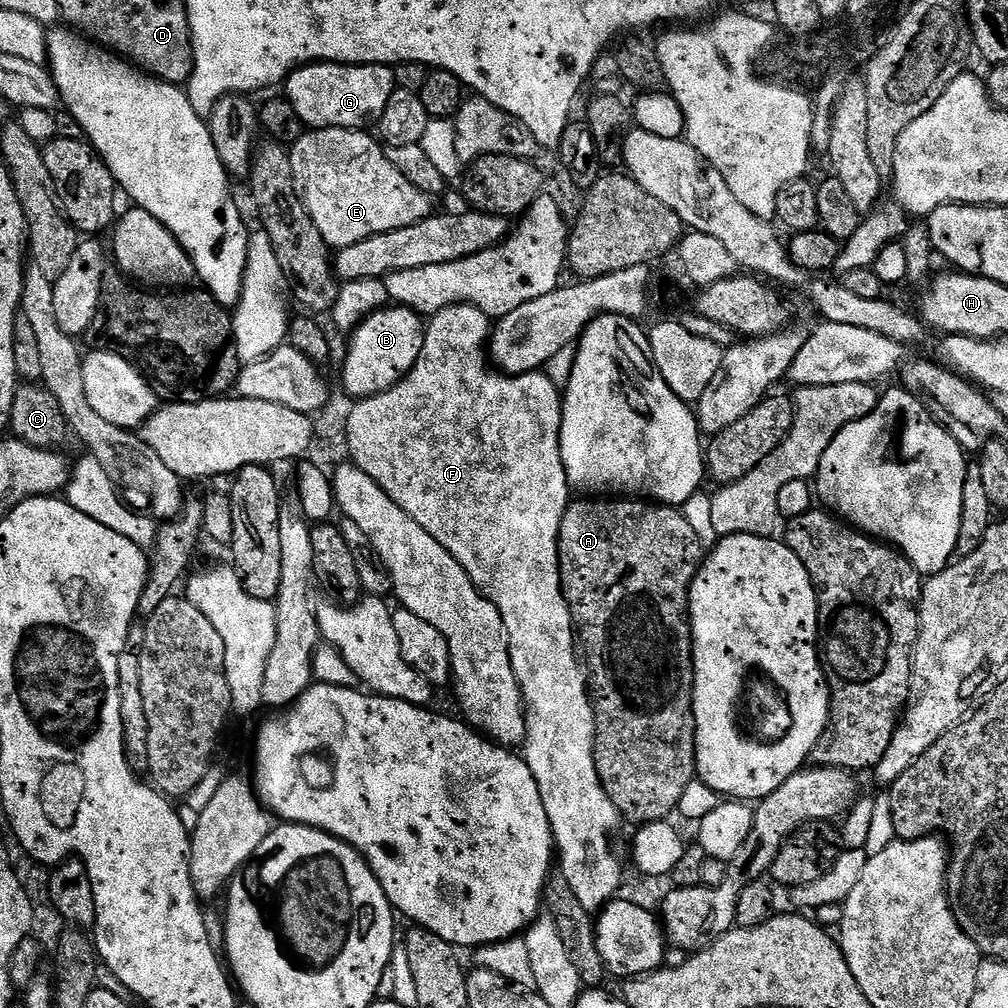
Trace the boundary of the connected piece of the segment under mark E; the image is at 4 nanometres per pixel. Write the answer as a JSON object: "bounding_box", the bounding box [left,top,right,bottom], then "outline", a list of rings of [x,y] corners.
{"bounding_box":[290,128,434,250],"outline":[[[318,128],[305,131],[300,141],[291,145],[290,148],[296,192],[300,196],[301,202],[306,206],[314,226],[318,226],[318,234],[322,234],[322,238],[332,250],[354,246],[354,242],[362,242],[362,238],[370,238],[374,234],[386,234],[390,230],[402,230],[402,226],[414,226],[414,222],[422,222],[434,212],[434,208],[432,208],[433,197],[429,193],[418,190],[418,186],[414,186],[414,182],[406,182],[406,178],[402,178],[402,174],[396,169],[394,162],[390,162],[390,158],[386,158],[381,141],[375,135],[372,137],[367,136],[368,134],[367,131],[354,128]]]}

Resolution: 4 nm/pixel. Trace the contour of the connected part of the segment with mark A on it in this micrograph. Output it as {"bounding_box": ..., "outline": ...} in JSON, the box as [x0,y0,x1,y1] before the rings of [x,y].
{"bounding_box":[560,498,706,826],"outline":[[[576,498],[569,503],[562,518],[560,527],[560,589],[564,592],[564,597],[568,603],[568,609],[572,615],[572,622],[576,629],[576,639],[579,651],[582,653],[582,668],[586,673],[586,683],[592,702],[592,710],[596,714],[596,769],[598,778],[614,806],[620,811],[621,817],[625,821],[633,820],[636,826],[645,824],[655,824],[669,819],[671,812],[675,813],[680,806],[682,794],[686,794],[686,786],[696,776],[696,723],[694,722],[694,710],[692,709],[692,622],[688,618],[688,589],[692,587],[692,579],[696,576],[696,570],[700,567],[706,549],[700,544],[698,534],[687,521],[683,511],[676,506],[665,506],[655,502],[645,502],[640,498]]]}

